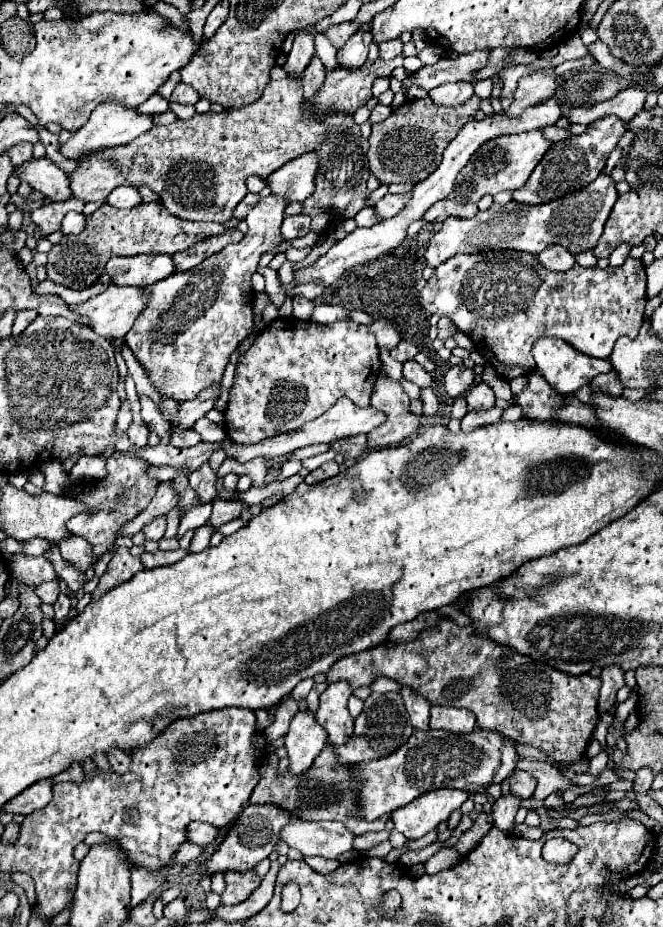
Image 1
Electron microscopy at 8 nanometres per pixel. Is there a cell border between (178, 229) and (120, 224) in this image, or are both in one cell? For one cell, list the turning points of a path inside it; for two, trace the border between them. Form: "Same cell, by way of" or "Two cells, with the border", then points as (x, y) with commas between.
Same cell, by way of (131, 215)

